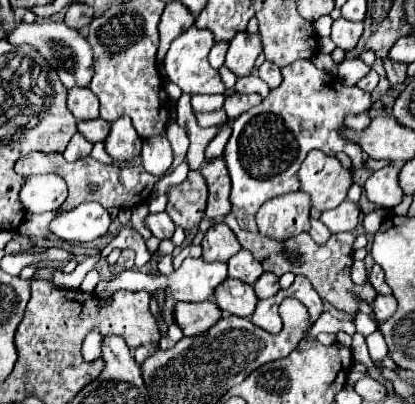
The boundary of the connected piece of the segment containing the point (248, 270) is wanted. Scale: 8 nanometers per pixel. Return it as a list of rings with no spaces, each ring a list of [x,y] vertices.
[[[242,249],[228,261],[228,277],[240,279],[244,283],[254,283],[264,273],[262,265],[250,255],[250,251]]]

